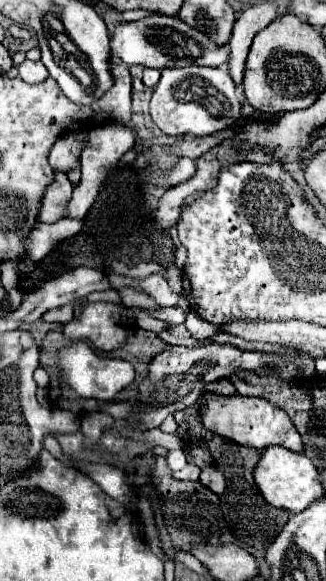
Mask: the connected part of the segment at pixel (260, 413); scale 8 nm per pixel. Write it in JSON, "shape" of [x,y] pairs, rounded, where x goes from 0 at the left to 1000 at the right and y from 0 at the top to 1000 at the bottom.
{"shape":[[[626,676],[620,697],[613,697],[613,721],[638,742],[687,756],[706,756],[730,766],[755,766],[779,773],[816,773],[828,766],[859,766],[908,780],[926,776],[926,756],[908,735],[896,731],[896,725],[883,721],[883,714],[865,704],[791,683],[742,683],[742,680],[687,683],[669,676]]]}

